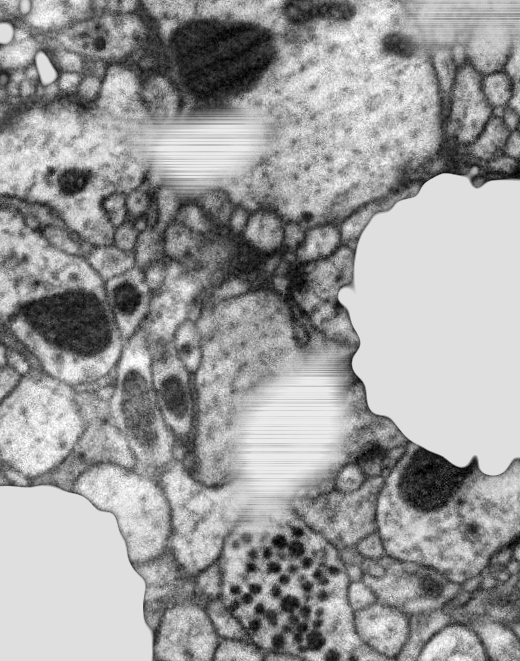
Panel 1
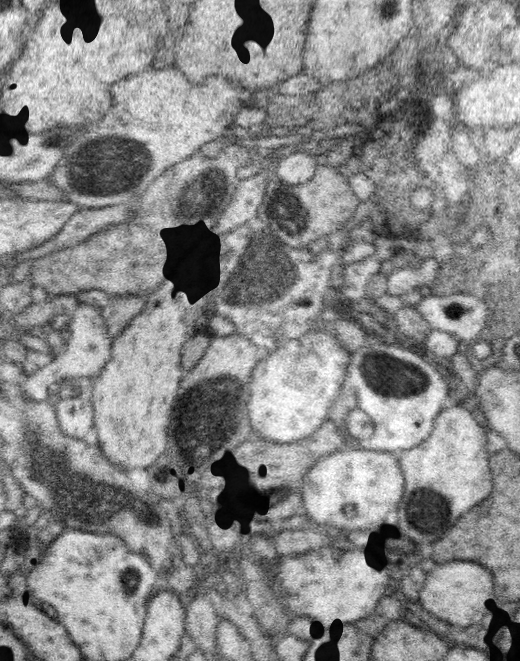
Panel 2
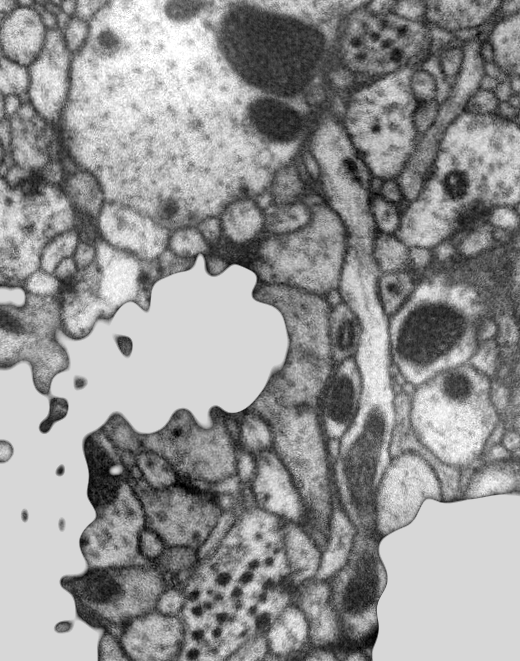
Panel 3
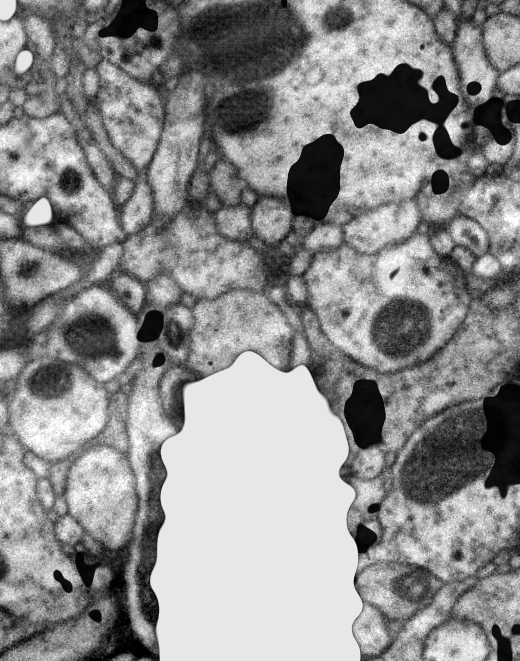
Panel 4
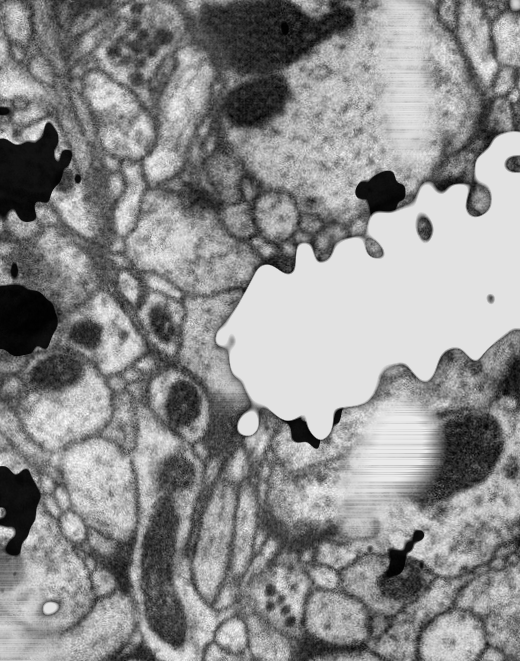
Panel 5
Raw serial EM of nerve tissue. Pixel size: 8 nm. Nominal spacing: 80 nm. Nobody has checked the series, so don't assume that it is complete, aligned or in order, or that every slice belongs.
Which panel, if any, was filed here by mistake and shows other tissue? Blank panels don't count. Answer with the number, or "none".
2

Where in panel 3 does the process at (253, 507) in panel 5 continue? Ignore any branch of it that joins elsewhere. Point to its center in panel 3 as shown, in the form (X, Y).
(305, 558)

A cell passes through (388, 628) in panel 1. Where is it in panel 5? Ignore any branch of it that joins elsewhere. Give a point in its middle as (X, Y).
(334, 619)

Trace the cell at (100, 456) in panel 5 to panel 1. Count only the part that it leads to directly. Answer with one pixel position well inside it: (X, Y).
(124, 518)

